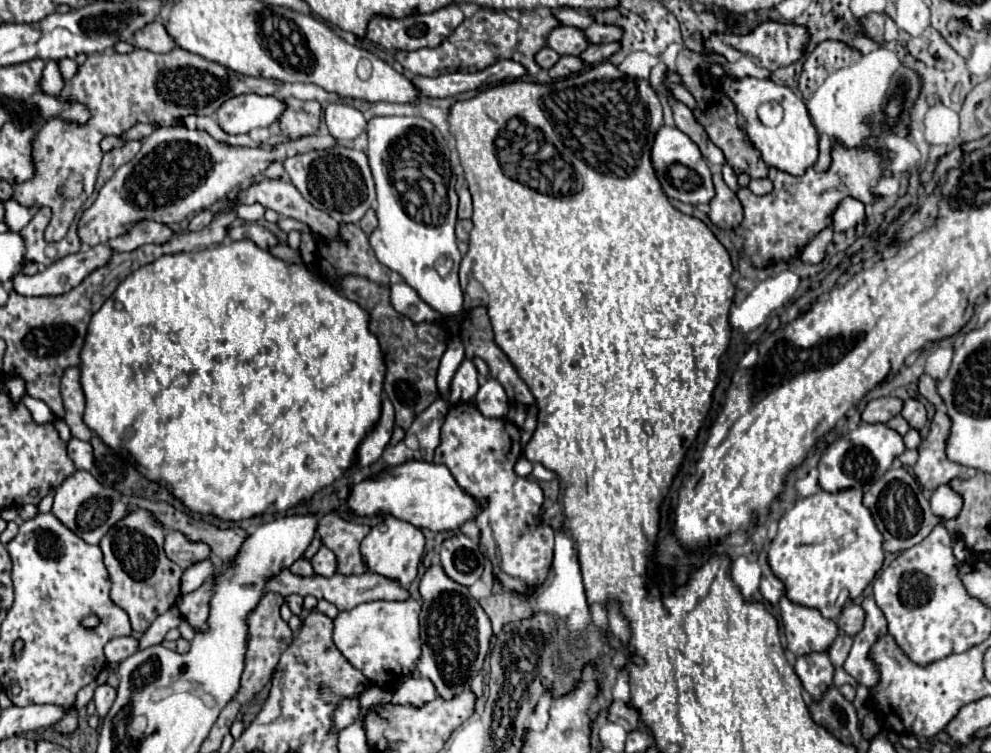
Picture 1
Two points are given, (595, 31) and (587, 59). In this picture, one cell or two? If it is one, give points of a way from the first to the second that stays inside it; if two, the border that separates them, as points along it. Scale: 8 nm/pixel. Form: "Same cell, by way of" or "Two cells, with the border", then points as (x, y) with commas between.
Two cells, with the border (589, 44), (599, 45), (619, 42)

